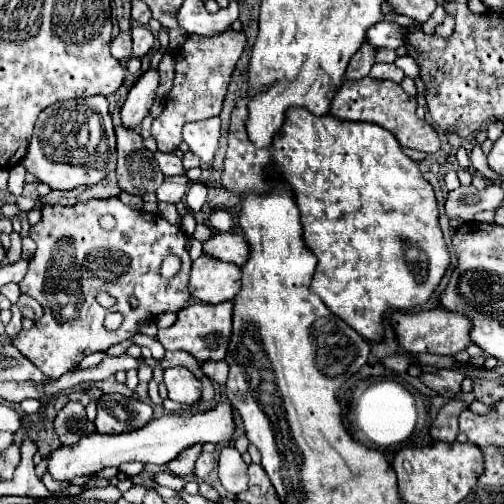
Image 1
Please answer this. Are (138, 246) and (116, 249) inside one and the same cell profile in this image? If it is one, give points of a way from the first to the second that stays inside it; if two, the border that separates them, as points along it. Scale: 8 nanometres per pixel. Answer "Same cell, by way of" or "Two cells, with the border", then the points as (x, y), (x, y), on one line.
Same cell, by way of (126, 248)

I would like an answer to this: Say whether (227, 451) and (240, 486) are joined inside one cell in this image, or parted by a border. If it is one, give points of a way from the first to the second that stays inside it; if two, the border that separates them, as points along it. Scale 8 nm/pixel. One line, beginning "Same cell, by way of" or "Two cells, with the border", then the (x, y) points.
Same cell, by way of (235, 469)

